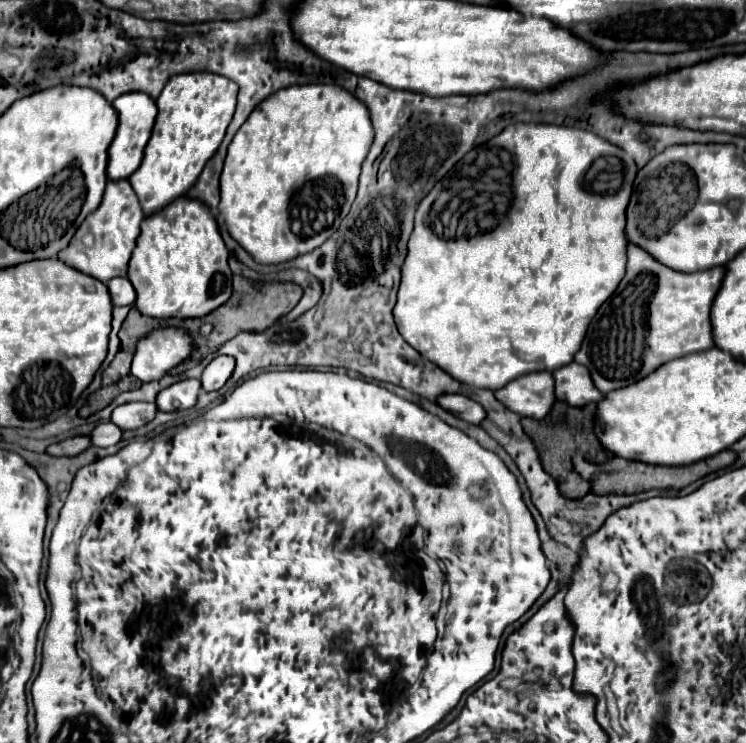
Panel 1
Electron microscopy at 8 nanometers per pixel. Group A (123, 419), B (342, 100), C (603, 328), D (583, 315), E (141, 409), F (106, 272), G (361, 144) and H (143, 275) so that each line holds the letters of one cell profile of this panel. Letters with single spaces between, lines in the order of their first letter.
A E
B G
C
D
F
H

